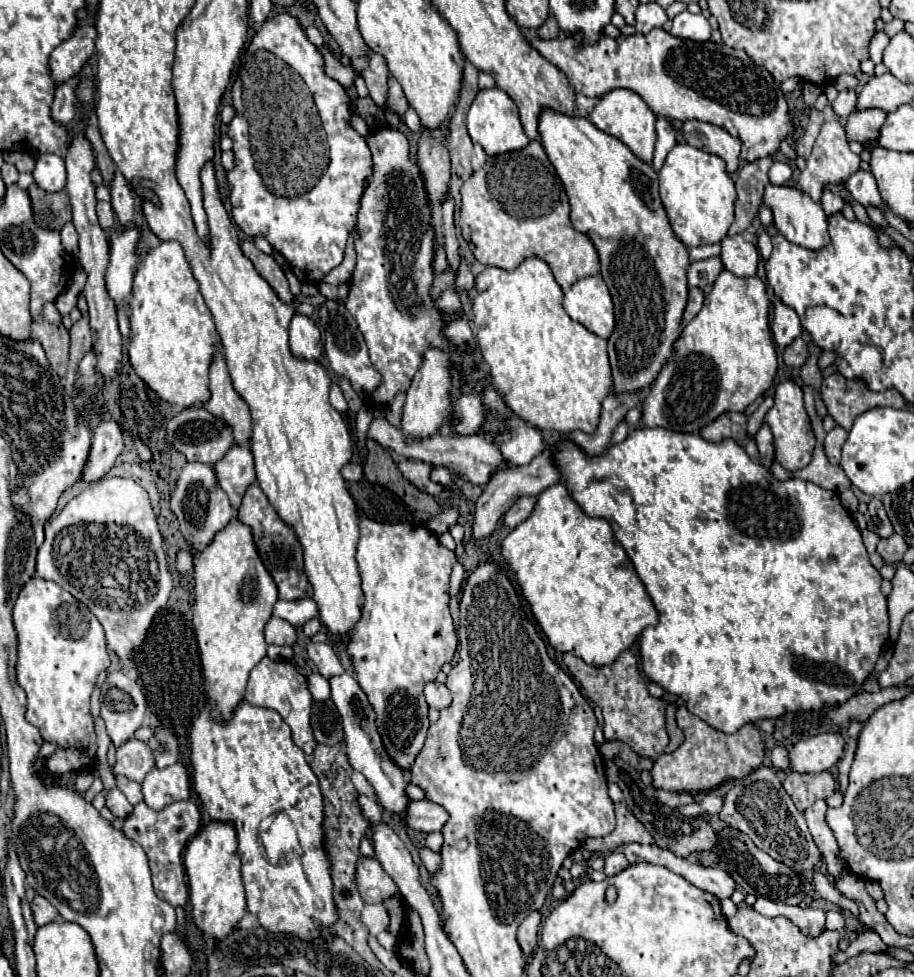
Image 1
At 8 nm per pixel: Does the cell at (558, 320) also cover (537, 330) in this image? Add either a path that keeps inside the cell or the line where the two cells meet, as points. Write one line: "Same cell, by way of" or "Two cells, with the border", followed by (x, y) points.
Same cell, by way of (545, 319)

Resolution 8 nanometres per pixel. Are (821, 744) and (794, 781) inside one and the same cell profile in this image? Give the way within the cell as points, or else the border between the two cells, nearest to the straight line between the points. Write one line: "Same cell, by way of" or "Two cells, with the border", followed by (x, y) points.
Two cells, with the border (790, 769), (802, 773), (819, 773), (824, 772), (825, 770), (833, 770)

